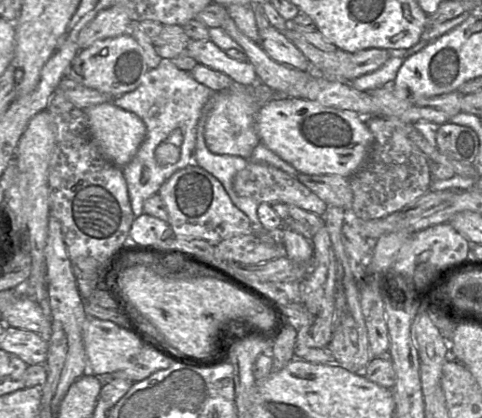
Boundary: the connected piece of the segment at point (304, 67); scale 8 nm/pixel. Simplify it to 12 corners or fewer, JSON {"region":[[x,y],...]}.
{"region":[[271,25],[258,31],[260,45],[271,59],[308,71],[308,59]]}

